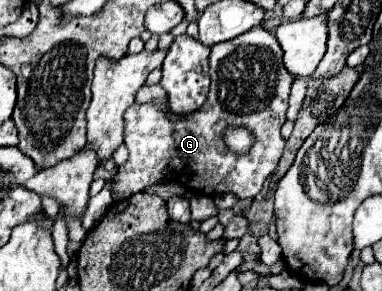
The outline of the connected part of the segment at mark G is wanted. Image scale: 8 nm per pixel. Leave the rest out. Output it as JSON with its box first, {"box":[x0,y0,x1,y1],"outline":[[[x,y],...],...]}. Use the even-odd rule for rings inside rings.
{"box":[112,26,294,202],"outline":[[[258,26],[242,36],[236,36],[234,40],[228,40],[226,44],[216,44],[210,52],[210,80],[212,84],[206,104],[200,110],[182,116],[178,122],[170,120],[168,106],[158,106],[154,102],[134,102],[126,110],[124,144],[128,146],[130,158],[126,164],[118,166],[118,176],[114,174],[112,178],[114,202],[126,200],[128,196],[142,192],[148,184],[162,184],[168,180],[182,182],[190,192],[206,196],[234,194],[238,198],[254,198],[262,190],[264,180],[276,170],[284,150],[284,138],[280,136],[280,128],[286,122],[288,94],[294,80],[282,64],[282,48],[274,40],[274,32],[268,32],[262,26]],[[228,126],[248,128],[254,134],[254,144],[246,154],[234,154],[228,150],[224,142],[224,130]]]}

